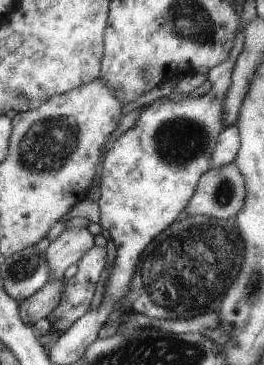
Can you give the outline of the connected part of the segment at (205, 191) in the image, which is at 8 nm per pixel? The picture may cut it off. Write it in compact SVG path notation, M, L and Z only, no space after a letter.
M234 160L228 164L209 168L199 179L197 189L188 201L181 216L205 216L214 217L215 219L233 218L241 209L245 199L244 179L242 173L237 169Z

